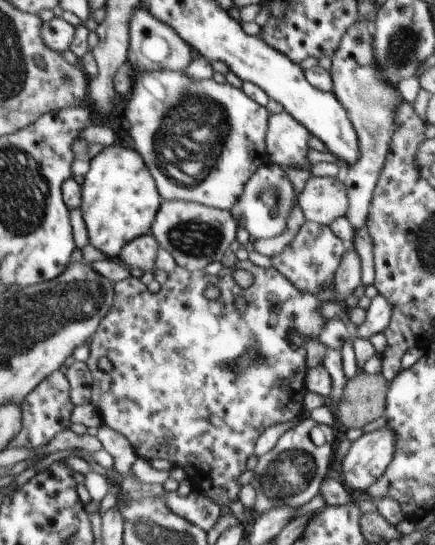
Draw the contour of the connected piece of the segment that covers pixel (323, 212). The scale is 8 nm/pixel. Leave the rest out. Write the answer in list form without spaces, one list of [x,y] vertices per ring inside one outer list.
[[[311,176],[297,196],[297,203],[306,221],[329,225],[347,213],[347,186],[337,177]]]

